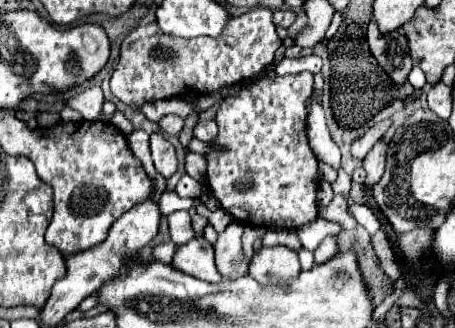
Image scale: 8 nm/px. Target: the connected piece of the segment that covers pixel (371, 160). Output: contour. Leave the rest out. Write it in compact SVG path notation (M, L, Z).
M379 140L363 160L363 168L367 170L367 186L373 186L381 180L383 170L385 170L385 156L387 156L387 144Z

